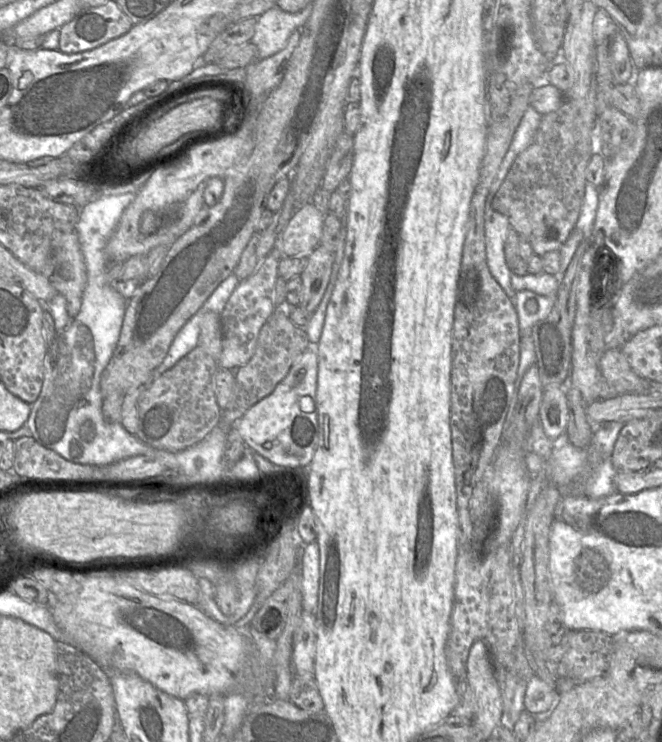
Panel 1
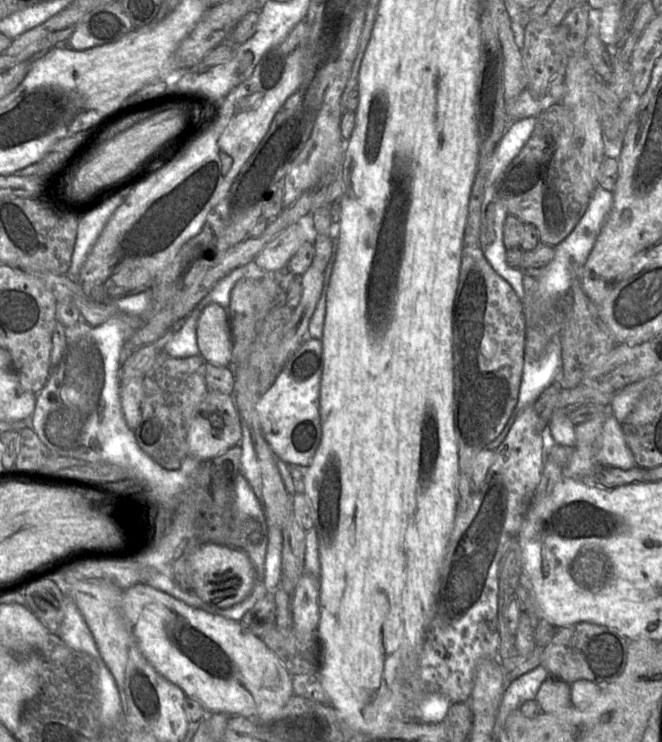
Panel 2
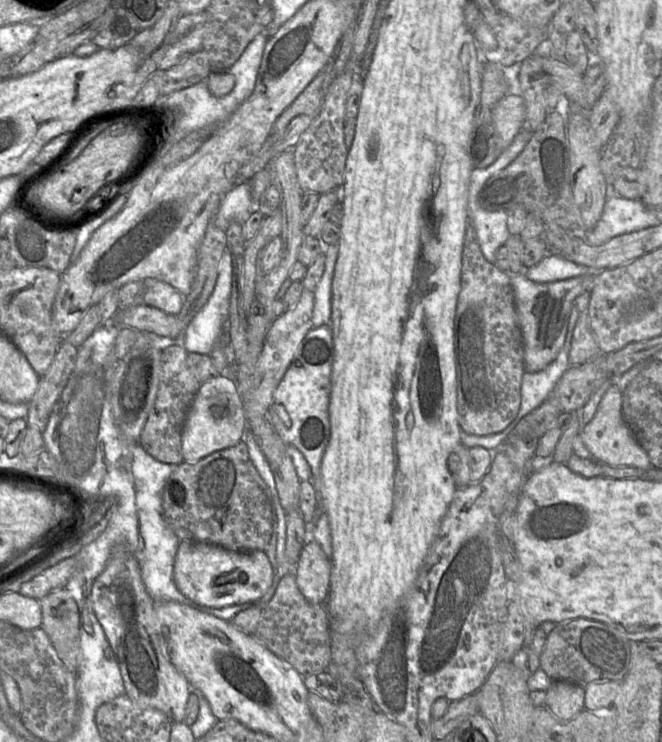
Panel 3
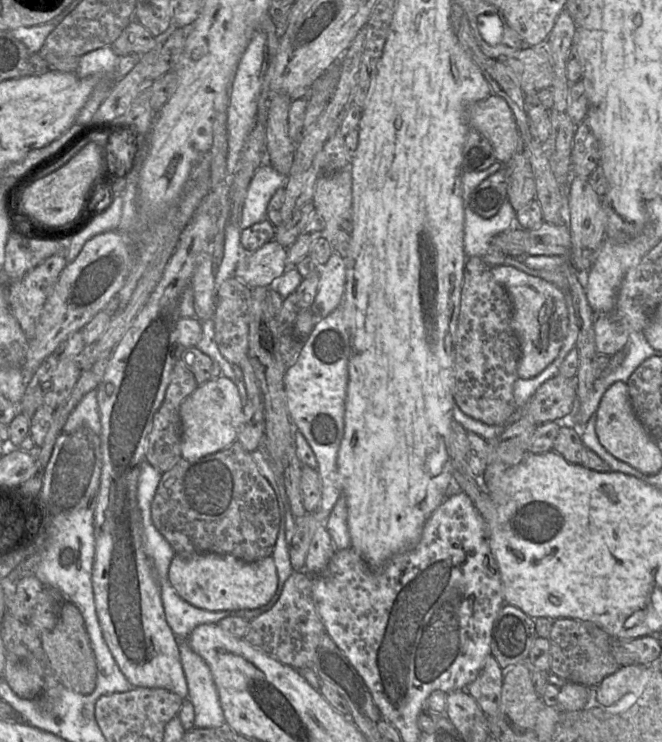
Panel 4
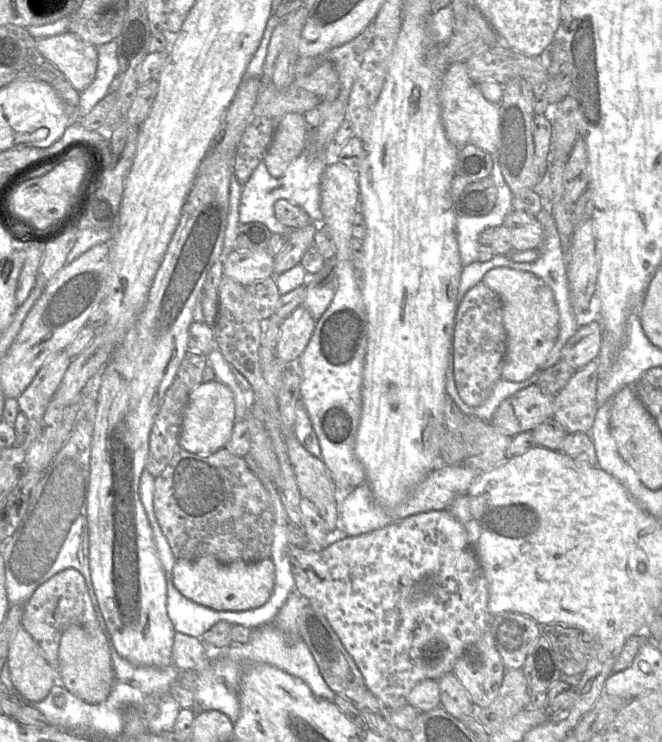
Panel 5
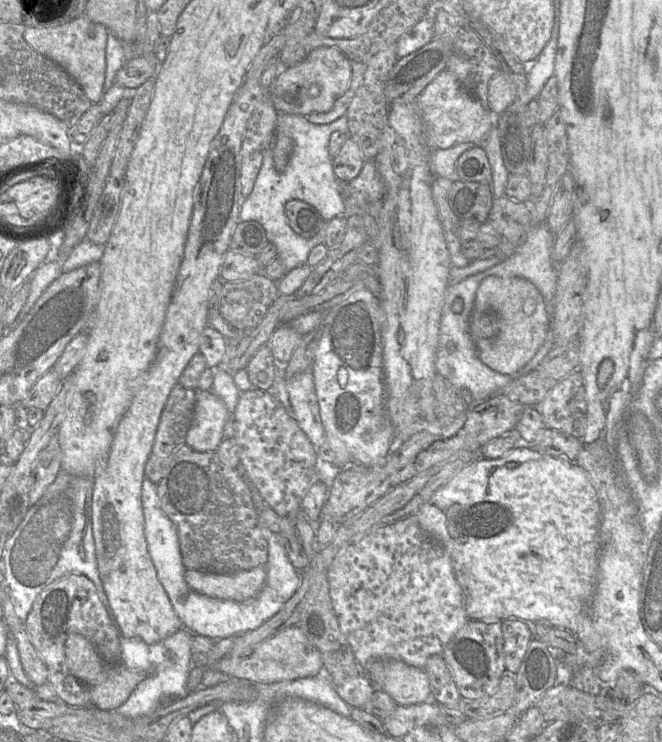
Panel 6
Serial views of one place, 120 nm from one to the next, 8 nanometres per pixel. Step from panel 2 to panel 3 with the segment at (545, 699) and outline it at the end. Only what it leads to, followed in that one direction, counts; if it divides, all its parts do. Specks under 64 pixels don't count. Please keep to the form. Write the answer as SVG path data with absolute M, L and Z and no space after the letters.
M554 681L546 691L546 706L560 722L569 722L585 709L585 689L572 682Z

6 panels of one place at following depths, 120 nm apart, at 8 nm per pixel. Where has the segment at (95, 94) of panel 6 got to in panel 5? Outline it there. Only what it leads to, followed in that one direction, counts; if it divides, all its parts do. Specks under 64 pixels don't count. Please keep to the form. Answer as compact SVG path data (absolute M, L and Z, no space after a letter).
M70 32L35 40L41 55L55 65L77 91L84 91L92 83L97 71L97 47Z

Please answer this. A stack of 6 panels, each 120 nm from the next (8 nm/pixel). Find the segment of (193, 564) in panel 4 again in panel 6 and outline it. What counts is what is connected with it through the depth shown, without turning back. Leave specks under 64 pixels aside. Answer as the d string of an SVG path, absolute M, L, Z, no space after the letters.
M266 567L233 573L214 573L186 569L185 581L195 592L212 598L245 601L255 597L266 582Z

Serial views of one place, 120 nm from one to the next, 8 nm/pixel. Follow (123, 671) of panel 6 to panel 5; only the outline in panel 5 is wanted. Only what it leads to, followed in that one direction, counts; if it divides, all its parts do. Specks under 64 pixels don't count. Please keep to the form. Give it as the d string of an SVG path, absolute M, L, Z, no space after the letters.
M98 622L71 625L59 645L60 682L70 693L89 704L105 701L113 687L114 672L108 641Z

